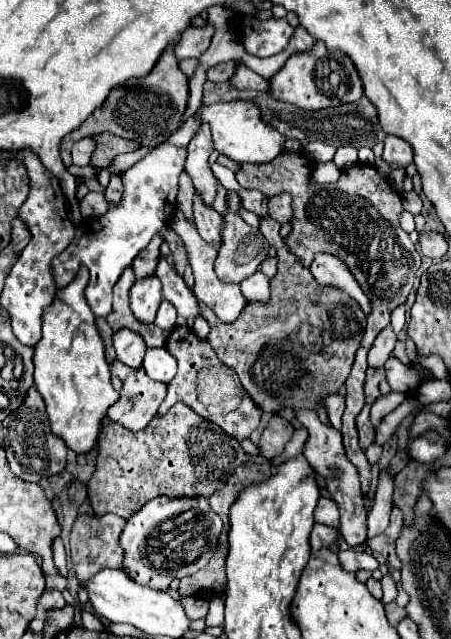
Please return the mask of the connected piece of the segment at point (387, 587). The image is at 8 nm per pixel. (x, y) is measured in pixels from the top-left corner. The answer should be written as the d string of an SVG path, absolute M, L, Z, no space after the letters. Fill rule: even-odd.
M386 573L384 577L382 577L382 591L384 591L384 597L382 597L382 601L384 603L390 603L392 599L396 599L396 595L398 595L398 589L396 589L396 583L394 583L394 579L392 579L392 575L390 573Z

